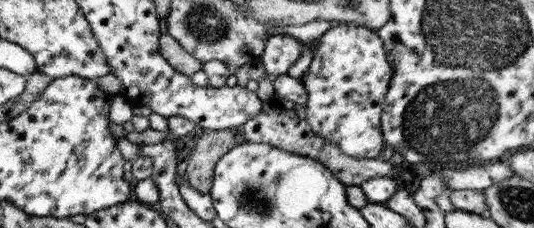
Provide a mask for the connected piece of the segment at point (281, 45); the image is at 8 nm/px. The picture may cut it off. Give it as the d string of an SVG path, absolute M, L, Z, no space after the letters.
M273 34L267 37L261 61L266 75L270 78L287 73L287 69L296 61L300 54L301 45L287 34Z

